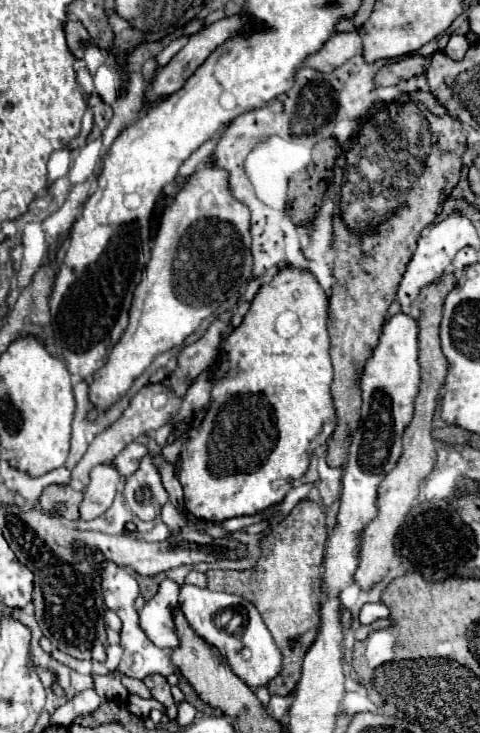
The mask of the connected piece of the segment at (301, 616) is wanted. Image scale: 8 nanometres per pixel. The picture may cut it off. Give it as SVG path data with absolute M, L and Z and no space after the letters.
M299 502L289 516L279 522L273 532L261 538L261 556L251 570L207 570L209 590L239 594L255 604L263 616L269 632L273 634L281 654L283 670L267 684L269 694L285 696L299 682L299 670L307 646L315 640L319 630L319 604L321 604L321 560L325 552L327 526L325 512L317 502Z

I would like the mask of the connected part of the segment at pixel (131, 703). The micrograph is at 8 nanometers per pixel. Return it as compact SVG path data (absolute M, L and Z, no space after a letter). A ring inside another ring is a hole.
M129 694L129 698L127 698L127 710L131 710L131 714L135 714L135 716L147 716L153 708L157 708L157 710L163 710L165 706L161 704L161 702L157 702L157 700L143 700L143 698L139 698L139 696L135 696L135 694Z

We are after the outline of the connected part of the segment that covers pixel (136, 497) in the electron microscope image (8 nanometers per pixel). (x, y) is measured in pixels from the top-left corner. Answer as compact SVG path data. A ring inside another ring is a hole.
M145 456L139 464L139 470L125 480L125 500L129 508L141 520L155 520L169 500L167 490L161 484L161 474L151 456Z

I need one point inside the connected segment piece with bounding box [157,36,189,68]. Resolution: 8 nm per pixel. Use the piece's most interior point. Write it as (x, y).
(163, 57)

